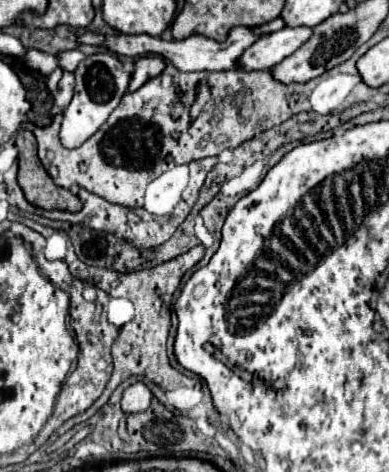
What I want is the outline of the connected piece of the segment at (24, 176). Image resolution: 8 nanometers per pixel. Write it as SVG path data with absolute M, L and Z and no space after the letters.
M22 129L16 135L18 147L18 185L24 191L28 203L42 209L60 209L60 211L80 211L82 203L68 189L54 185L46 169L42 167L36 155L36 139L30 131Z

